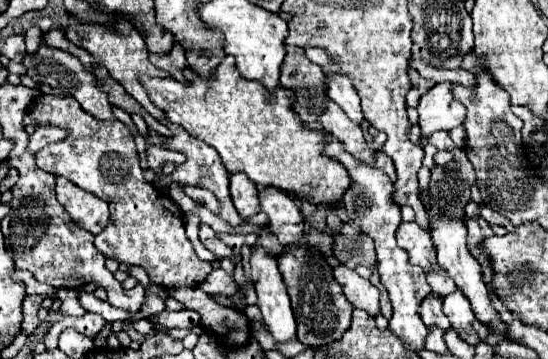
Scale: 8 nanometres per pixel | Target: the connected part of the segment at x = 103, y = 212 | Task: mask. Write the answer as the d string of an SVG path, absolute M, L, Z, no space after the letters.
M57 177L57 199L69 211L71 219L93 235L101 233L109 223L109 205L65 177Z

